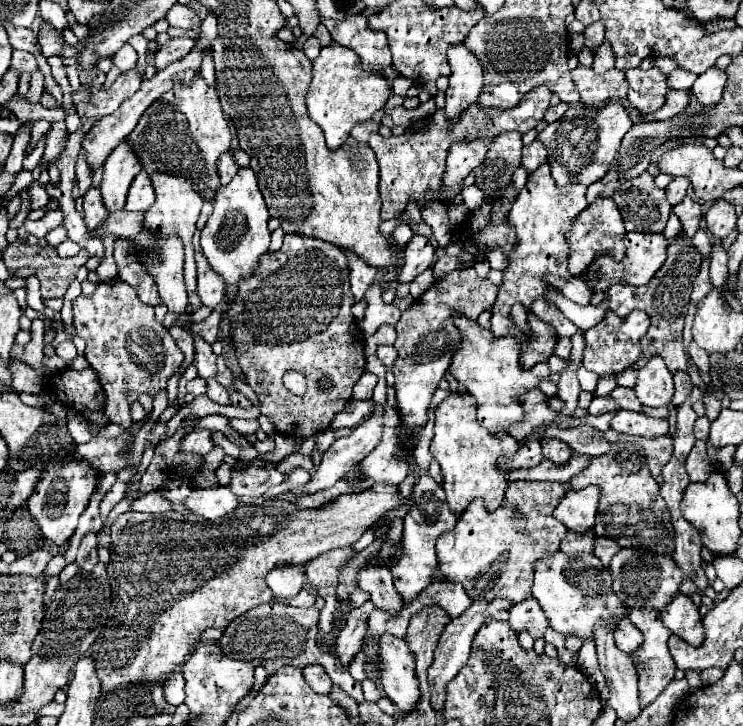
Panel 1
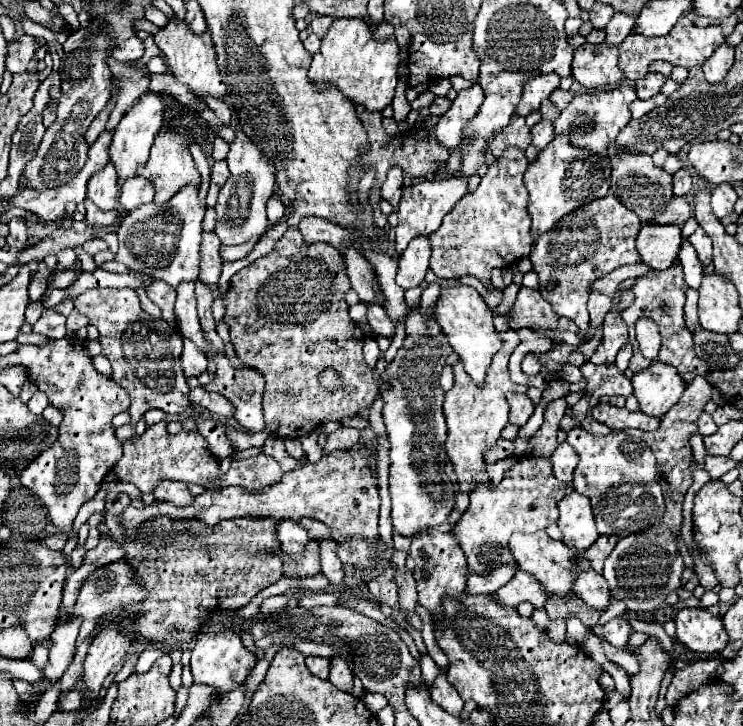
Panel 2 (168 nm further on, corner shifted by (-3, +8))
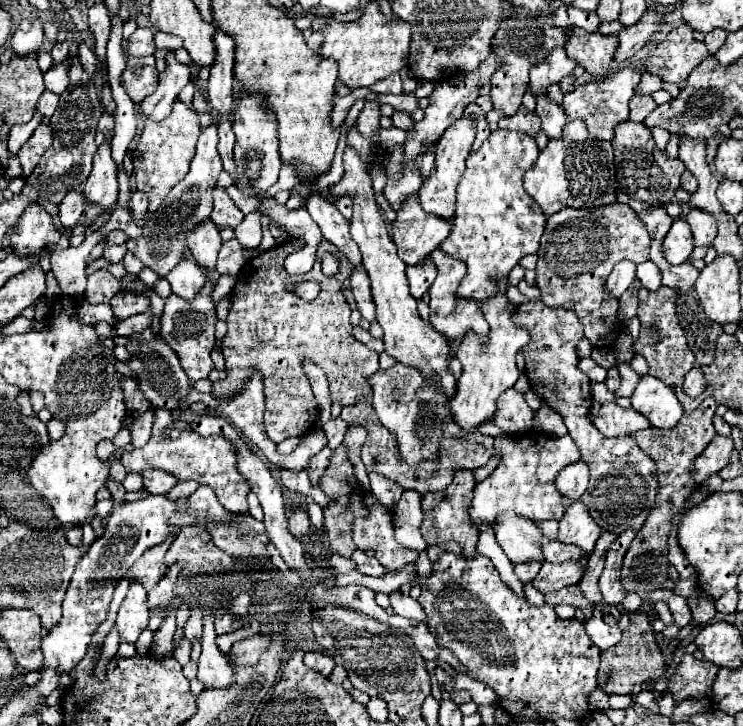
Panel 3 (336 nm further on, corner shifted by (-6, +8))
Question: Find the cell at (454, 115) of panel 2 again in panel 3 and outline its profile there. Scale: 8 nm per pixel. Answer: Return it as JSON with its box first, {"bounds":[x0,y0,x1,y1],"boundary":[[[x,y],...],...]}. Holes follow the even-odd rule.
{"bounds":[420,117,476,221],"boundary":[[[462,117],[456,123],[452,123],[448,127],[448,131],[444,131],[444,135],[442,135],[442,141],[440,141],[438,151],[436,151],[436,171],[424,179],[422,189],[420,189],[420,205],[430,215],[436,215],[436,217],[442,217],[448,221],[454,221],[454,217],[456,217],[454,215],[456,185],[464,173],[464,167],[466,167],[464,161],[470,155],[470,147],[474,143],[474,135],[476,135],[474,125],[476,125],[476,121],[472,117],[468,117],[468,119]]]}

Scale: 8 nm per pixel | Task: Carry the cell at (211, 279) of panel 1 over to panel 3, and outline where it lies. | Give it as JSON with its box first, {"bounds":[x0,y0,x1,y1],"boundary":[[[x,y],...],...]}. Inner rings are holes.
{"bounds":[186,221,222,269],"boundary":[[[212,221],[200,223],[200,227],[196,227],[196,231],[192,231],[192,235],[188,235],[186,243],[188,243],[192,257],[196,259],[196,263],[200,267],[204,267],[204,269],[216,267],[222,239],[220,239],[220,233]]]}

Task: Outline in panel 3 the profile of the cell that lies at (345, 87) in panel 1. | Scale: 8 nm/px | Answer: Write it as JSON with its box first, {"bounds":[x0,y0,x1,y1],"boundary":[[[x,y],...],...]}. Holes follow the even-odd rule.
{"bounds":[320,1,410,87],"boundary":[[[370,1],[366,5],[364,15],[360,21],[352,23],[340,23],[340,21],[328,21],[322,27],[324,33],[324,43],[320,47],[322,57],[334,59],[338,63],[338,77],[340,81],[350,87],[370,87],[372,83],[384,79],[390,73],[396,73],[404,67],[408,55],[408,45],[410,45],[410,25],[402,19],[386,19],[380,11],[380,5],[376,1]]]}

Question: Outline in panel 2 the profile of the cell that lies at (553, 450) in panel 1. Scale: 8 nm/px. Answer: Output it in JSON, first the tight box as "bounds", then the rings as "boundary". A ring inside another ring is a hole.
{"bounds":[551,441,577,485],"boundary":[[[567,441],[559,443],[557,449],[551,455],[551,465],[553,465],[553,475],[559,481],[565,481],[567,485],[571,485],[573,479],[573,469],[577,465],[577,453],[573,451],[573,447],[569,447]]]}

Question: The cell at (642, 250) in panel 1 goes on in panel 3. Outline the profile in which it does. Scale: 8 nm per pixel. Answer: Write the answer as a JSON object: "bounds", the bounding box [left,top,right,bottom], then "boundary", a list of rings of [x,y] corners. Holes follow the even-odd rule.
{"bounds":[664,219,694,265],"boundary":[[[676,219],[668,231],[668,235],[664,237],[664,257],[668,259],[668,263],[678,265],[678,263],[686,263],[694,251],[694,235],[692,229],[688,227],[686,219]]]}

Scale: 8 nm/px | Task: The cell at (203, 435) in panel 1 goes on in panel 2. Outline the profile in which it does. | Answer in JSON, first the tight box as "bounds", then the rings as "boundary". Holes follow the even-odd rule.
{"bounds":[223,227,377,451],"boundary":[[[289,227],[287,233],[283,235],[283,239],[277,243],[277,247],[275,247],[271,253],[267,253],[267,255],[255,259],[251,265],[243,267],[241,271],[237,271],[237,273],[231,277],[231,289],[229,289],[227,295],[223,297],[223,301],[225,301],[225,317],[223,317],[223,321],[229,325],[231,343],[233,343],[233,347],[235,347],[237,357],[239,357],[245,365],[255,367],[257,371],[261,371],[261,375],[265,375],[265,393],[263,393],[263,411],[265,411],[266,423],[265,431],[248,433],[245,431],[237,431],[229,425],[226,425],[226,436],[231,441],[236,451],[243,451],[251,447],[261,447],[263,441],[265,441],[271,433],[277,435],[277,437],[283,437],[283,439],[285,439],[285,437],[303,437],[303,435],[309,435],[309,433],[315,431],[315,429],[309,429],[309,421],[313,421],[315,427],[321,425],[319,415],[323,415],[323,421],[325,421],[325,419],[331,419],[329,415],[335,415],[335,421],[341,421],[345,415],[357,415],[361,409],[371,407],[371,403],[377,399],[377,385],[375,385],[375,381],[373,381],[371,367],[369,367],[369,365],[365,363],[365,359],[363,359],[363,337],[365,337],[365,333],[363,333],[363,331],[359,329],[359,325],[349,317],[349,305],[345,303],[345,293],[347,293],[349,289],[351,289],[351,283],[349,283],[349,277],[345,275],[345,259],[343,259],[343,255],[341,255],[333,245],[329,245],[329,243],[305,243],[305,241],[301,239],[299,227]],[[325,367],[333,367],[333,369],[341,375],[341,379],[343,379],[343,389],[341,389],[341,391],[329,393],[329,391],[325,391],[323,387],[319,387],[317,375],[319,375],[319,371],[323,371]]]}

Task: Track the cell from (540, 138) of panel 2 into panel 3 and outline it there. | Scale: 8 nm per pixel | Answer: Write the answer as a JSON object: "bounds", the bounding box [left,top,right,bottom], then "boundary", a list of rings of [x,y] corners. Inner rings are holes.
{"bounds":[536,93,568,139],"boundary":[[[540,93],[536,97],[536,113],[542,119],[542,129],[548,133],[550,139],[558,139],[560,131],[564,129],[568,117],[564,113],[564,107],[554,103],[546,93]]]}

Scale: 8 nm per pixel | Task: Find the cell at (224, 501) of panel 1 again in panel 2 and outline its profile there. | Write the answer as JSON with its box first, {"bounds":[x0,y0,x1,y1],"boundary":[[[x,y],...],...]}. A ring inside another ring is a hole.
{"bounds":[153,479,195,507],"boundary":[[[169,479],[159,481],[153,495],[155,495],[155,499],[173,503],[177,507],[189,507],[189,503],[193,503],[193,499],[195,499],[185,483],[177,483],[177,481],[169,481]]]}

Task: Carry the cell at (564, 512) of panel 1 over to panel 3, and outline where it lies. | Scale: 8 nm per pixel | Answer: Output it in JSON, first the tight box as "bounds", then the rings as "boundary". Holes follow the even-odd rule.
{"bounds":[558,501,600,553],"boundary":[[[582,501],[570,503],[564,517],[560,519],[558,539],[562,543],[572,543],[572,545],[580,547],[582,551],[590,553],[594,549],[598,535],[600,535],[600,527],[594,523],[594,519],[590,517],[584,503]]]}

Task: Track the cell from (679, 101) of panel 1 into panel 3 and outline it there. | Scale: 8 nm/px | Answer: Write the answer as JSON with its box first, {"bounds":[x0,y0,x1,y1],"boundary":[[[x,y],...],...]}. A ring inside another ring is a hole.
{"bounds":[630,95,656,121],"boundary":[[[634,95],[630,99],[630,119],[634,121],[644,121],[654,109],[656,109],[656,103],[650,95]]]}

